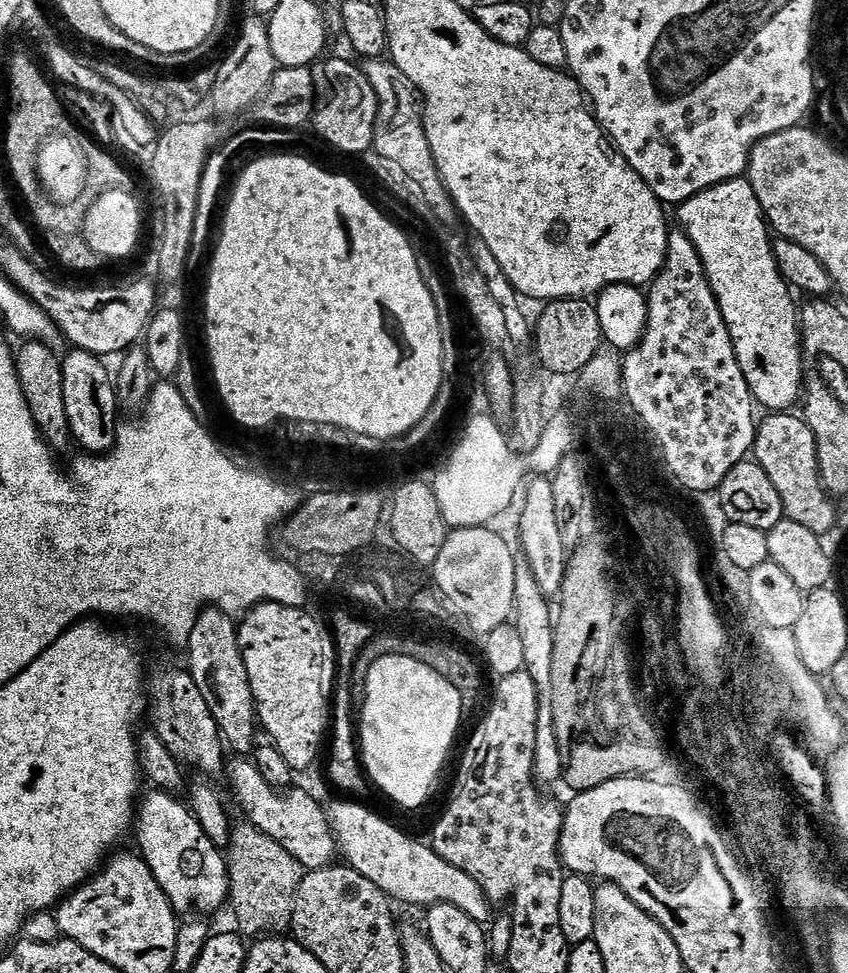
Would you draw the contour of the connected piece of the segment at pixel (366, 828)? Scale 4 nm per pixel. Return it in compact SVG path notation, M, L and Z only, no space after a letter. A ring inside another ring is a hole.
M336 798L336 800L331 805L327 805L326 811L328 813L328 825L332 828L332 833L336 835L336 846L339 852L339 855L343 857L346 861L347 867L358 870L358 874L362 874L366 878L370 878L370 882L374 882L374 886L378 886L384 891L385 896L391 898L393 901L399 902L402 900L406 904L417 904L421 910L427 910L432 907L434 904L449 904L450 906L458 906L458 910L464 911L466 914L470 914L470 918L474 918L474 922L479 924L487 925L489 923L488 919L492 916L493 905L490 903L488 896L482 890L482 886L478 886L478 882L474 882L474 878L470 878L470 874L466 874L466 870L458 870L458 866L450 866L450 862L446 862L446 858L442 858L432 849L431 843L425 842L424 844L420 840L415 840L412 836L407 836L400 828L395 828L388 820L383 820L376 812L371 812L366 805L360 804L364 802L357 802L352 798Z

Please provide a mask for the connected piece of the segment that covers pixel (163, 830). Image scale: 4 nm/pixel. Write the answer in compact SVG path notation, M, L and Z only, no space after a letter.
M150 792L148 797L145 795L139 801L134 816L134 836L136 832L136 840L140 843L139 855L150 866L158 886L162 886L166 898L172 903L172 908L178 914L208 914L204 912L212 912L223 904L225 907L228 900L228 861L225 853L216 848L210 838L206 838L206 830L202 830L198 818L183 799L174 797L169 792Z

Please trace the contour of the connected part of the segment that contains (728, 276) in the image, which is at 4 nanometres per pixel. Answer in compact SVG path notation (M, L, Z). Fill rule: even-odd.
M747 178L715 184L694 194L694 198L690 198L685 204L679 205L678 212L679 227L688 233L690 242L694 242L702 258L706 278L722 310L722 318L730 330L734 354L738 358L738 366L742 366L742 374L752 392L753 401L759 407L761 404L768 408L764 410L791 409L791 404L801 399L804 382L804 354L800 343L798 304L792 301L793 293L774 262L770 225L764 219L764 211L758 202L758 194L754 194L754 186L750 186Z

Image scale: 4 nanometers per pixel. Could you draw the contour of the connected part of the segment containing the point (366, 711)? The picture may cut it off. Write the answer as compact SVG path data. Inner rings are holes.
M397 655L378 658L378 662L370 666L370 674L364 682L362 707L358 712L358 743L369 781L404 808L422 807L452 752L452 743L460 732L460 716L464 715L464 703L458 690L454 690L442 674L426 666L426 662Z

